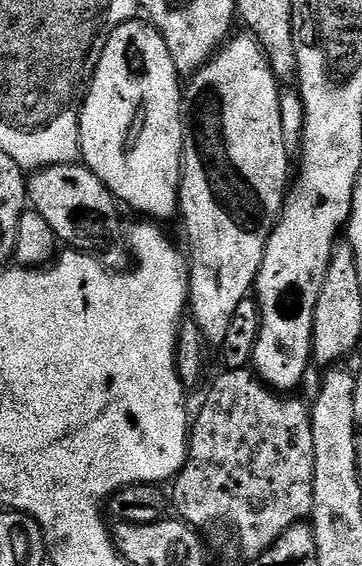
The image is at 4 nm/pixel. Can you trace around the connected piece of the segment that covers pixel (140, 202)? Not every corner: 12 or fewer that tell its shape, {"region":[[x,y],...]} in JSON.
{"region":[[148,19],[119,26],[80,159],[122,205],[178,215],[183,84]]}

